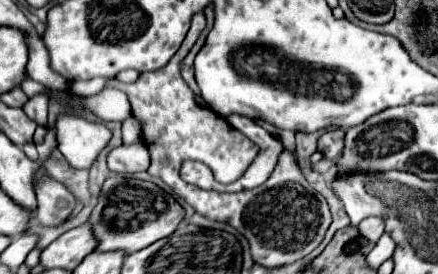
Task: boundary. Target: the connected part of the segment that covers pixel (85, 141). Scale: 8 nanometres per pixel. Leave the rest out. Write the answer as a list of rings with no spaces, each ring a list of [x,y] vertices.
[[[73,110],[57,116],[55,130],[59,140],[59,152],[73,168],[89,168],[111,140],[111,130],[103,122],[93,122],[81,112]]]

